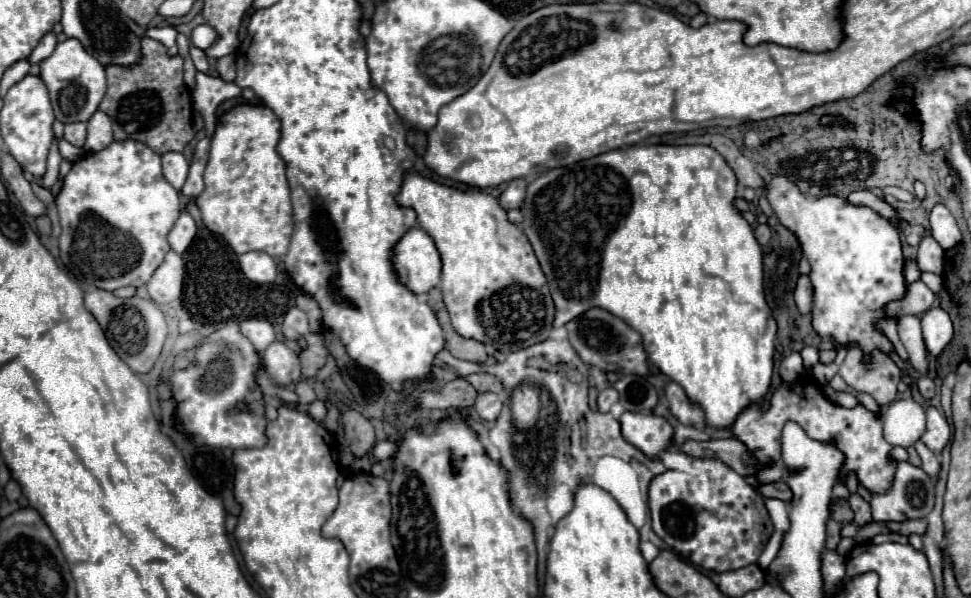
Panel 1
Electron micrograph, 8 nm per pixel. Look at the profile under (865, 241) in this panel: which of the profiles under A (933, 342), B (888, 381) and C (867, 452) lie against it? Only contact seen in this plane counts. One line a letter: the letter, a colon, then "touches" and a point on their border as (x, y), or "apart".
A: apart
B: touches (880, 350)
C: apart

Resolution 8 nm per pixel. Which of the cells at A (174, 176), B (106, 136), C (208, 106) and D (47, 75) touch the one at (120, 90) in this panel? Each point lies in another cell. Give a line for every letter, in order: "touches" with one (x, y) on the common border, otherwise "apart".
A: touches (173, 151)
B: touches (110, 120)
C: touches (191, 102)
D: touches (106, 89)

